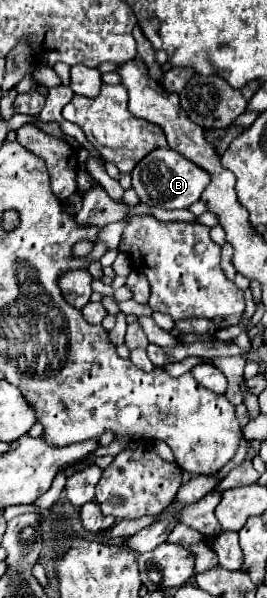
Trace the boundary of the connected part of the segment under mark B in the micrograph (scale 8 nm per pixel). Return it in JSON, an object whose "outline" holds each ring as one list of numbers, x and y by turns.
{"outline":[[159,148,147,154,147,158,143,158,139,166,135,166,135,170,131,172,131,178,133,178,133,188,143,204,159,206,167,210,189,208,193,202,199,200,201,192,207,188,211,180,211,176,203,168,195,166,191,160,183,158,171,148]]}

